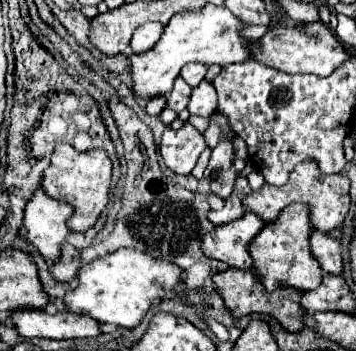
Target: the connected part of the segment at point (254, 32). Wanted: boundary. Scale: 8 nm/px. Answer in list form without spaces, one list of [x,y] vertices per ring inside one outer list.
[[[245,25],[244,28],[242,28],[242,36],[244,36],[244,38],[258,40],[264,36],[268,30],[269,26]]]

